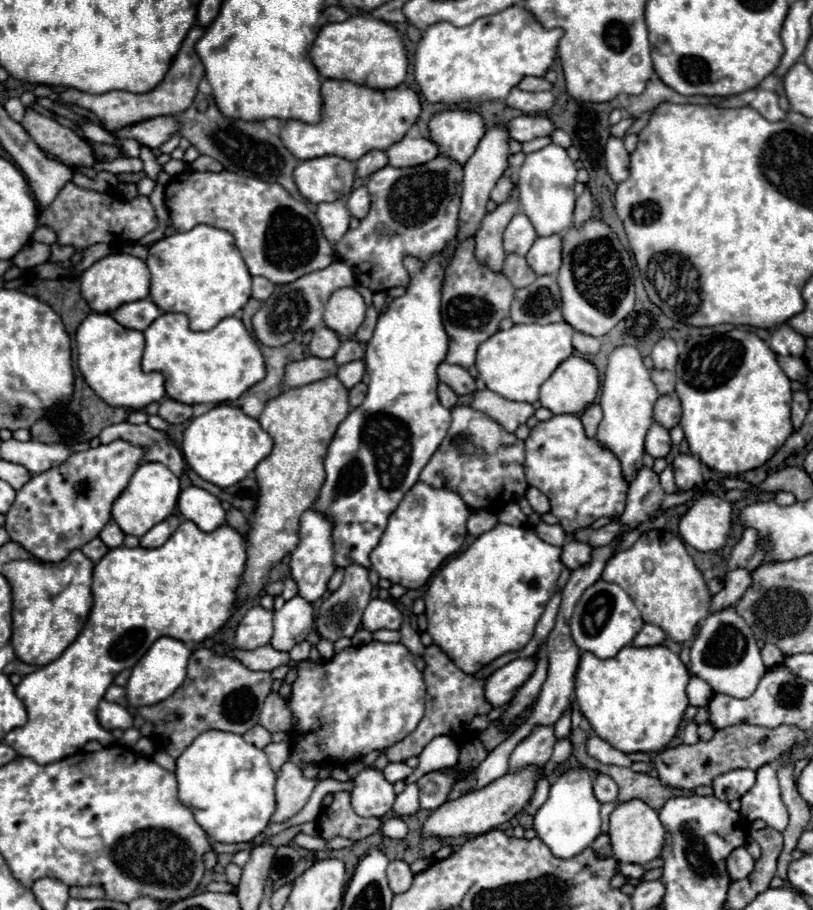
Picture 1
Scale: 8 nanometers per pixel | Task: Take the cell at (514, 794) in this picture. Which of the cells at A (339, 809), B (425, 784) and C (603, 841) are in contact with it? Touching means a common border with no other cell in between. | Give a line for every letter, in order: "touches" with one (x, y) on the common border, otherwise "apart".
A: apart
B: touches (440, 805)
C: apart

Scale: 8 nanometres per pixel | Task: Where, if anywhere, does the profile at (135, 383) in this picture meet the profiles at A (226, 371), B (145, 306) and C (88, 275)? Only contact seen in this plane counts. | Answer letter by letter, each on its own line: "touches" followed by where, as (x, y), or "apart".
A: touches (151, 371)
B: touches (124, 325)
C: touches (100, 313)

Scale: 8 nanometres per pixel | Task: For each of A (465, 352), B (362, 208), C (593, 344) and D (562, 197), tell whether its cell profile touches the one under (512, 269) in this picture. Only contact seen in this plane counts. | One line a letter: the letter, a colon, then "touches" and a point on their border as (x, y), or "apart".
A: touches (508, 279)
B: apart
C: apart
D: apart

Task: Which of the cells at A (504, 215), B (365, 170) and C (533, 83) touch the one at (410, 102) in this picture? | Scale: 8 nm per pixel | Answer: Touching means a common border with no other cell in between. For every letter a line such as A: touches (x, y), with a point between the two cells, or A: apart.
A: apart
B: touches (370, 151)
C: apart

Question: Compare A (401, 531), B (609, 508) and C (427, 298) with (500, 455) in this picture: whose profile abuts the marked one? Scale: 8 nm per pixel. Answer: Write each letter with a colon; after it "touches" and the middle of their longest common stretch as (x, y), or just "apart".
A: touches (450, 488)
B: touches (523, 465)
C: touches (438, 445)

